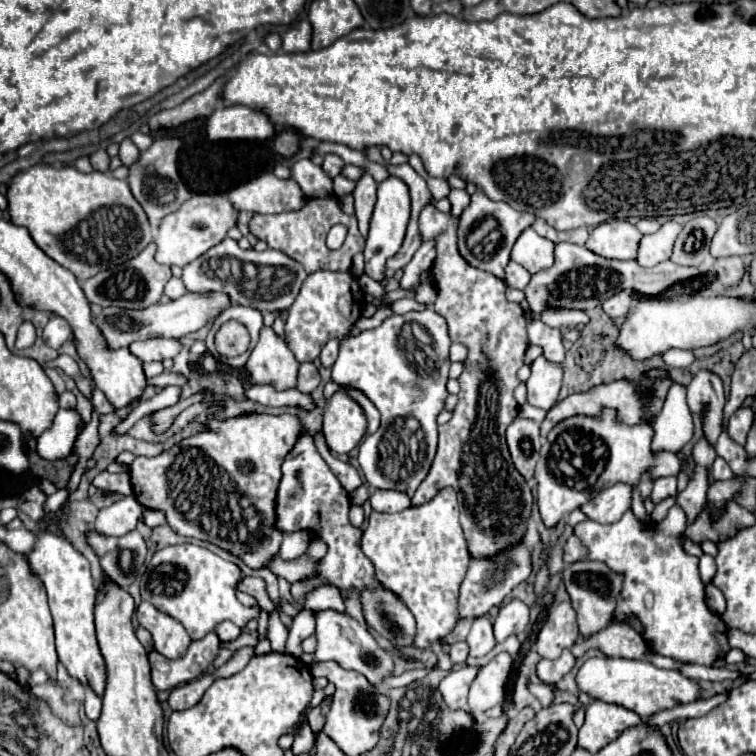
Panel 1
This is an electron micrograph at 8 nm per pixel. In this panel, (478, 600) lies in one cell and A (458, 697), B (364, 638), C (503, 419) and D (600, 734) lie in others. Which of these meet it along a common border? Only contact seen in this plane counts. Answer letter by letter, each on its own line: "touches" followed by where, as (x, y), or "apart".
A: apart
B: apart
C: touches (499, 550)
D: apart

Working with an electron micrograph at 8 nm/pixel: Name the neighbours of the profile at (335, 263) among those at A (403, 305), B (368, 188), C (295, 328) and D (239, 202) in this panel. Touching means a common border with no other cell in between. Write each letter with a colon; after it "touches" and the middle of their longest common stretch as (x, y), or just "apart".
A: apart
B: touches (358, 227)
C: touches (328, 269)
D: touches (280, 211)

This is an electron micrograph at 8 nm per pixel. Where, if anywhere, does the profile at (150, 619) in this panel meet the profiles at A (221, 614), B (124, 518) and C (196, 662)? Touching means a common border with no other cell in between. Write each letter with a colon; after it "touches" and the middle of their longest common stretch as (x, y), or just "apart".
A: touches (170, 616)
B: apart
C: touches (170, 657)

